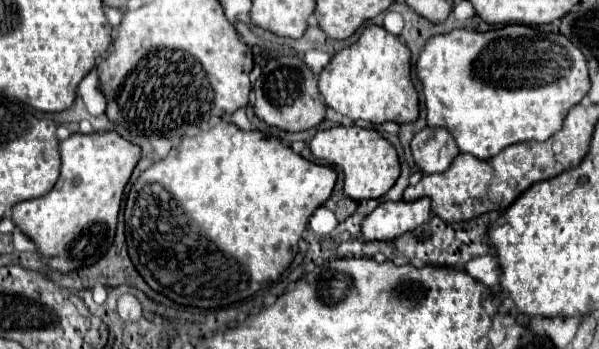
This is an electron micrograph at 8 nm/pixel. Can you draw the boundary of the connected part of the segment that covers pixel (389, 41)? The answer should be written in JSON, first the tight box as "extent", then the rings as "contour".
{"extent":[318,26,418,124],"contour":[[[368,26],[354,44],[336,52],[318,76],[318,90],[328,108],[352,122],[382,124],[392,120],[404,124],[418,118],[418,94],[410,78],[410,50],[382,26]]]}

